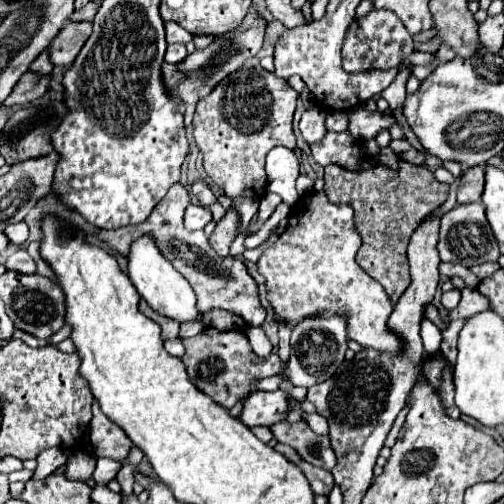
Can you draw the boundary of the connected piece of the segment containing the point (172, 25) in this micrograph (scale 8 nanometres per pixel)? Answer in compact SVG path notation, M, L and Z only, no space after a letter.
M165 22L165 30L167 30L167 42L181 42L181 44L187 44L193 36L181 28L177 22Z

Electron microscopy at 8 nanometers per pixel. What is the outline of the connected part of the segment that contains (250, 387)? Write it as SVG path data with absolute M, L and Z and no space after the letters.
M207 326L197 336L185 338L183 344L185 354L181 356L181 360L187 366L189 378L199 390L215 398L215 402L225 408L231 408L237 402L245 402L249 394L257 390L257 384L263 378L275 376L285 366L285 362L277 358L277 354L271 354L267 358L257 356L249 346L247 336L235 330L215 330L213 326Z

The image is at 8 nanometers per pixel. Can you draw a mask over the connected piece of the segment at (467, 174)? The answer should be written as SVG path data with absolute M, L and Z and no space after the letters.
M473 166L467 168L461 178L459 178L459 188L457 188L457 204L469 204L477 202L483 192L483 166Z

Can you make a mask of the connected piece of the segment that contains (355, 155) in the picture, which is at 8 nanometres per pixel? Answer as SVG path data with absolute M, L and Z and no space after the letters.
M329 132L321 142L311 144L311 154L321 166L339 164L347 170L357 170L357 164L363 160L363 144L351 140L347 132Z

